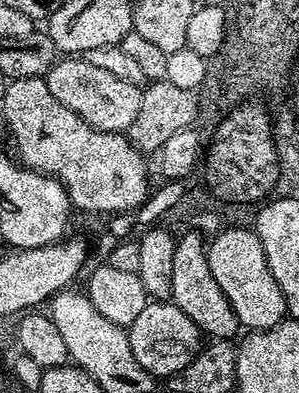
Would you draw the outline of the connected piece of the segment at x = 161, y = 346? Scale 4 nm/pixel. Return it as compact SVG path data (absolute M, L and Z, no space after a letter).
M148 301L137 321L127 328L127 336L129 349L133 349L133 357L137 357L137 365L156 377L166 377L177 373L177 369L185 369L201 346L199 327L193 325L178 305L170 301Z

